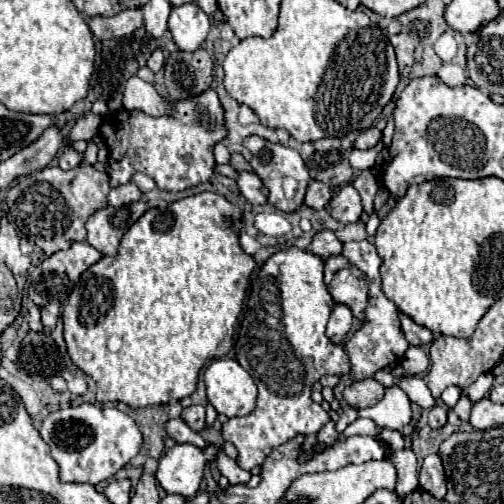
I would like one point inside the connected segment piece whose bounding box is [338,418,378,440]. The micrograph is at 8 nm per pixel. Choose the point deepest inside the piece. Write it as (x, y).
(361, 426)

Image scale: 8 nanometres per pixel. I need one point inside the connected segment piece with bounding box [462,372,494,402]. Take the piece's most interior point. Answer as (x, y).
(477, 391)

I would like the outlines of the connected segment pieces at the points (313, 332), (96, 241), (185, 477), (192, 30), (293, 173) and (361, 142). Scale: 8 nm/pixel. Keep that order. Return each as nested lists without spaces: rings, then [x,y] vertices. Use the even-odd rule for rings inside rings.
[[[290,246],[272,254],[252,280],[244,320],[234,344],[238,364],[258,386],[256,408],[248,416],[230,418],[222,436],[238,448],[238,464],[244,470],[260,466],[270,452],[296,438],[316,434],[328,420],[328,412],[312,400],[312,386],[324,374],[346,374],[350,358],[342,346],[334,346],[324,330],[334,308],[322,280],[320,256]]]
[[[138,200],[130,206],[112,208],[106,206],[90,216],[86,222],[88,244],[94,246],[102,256],[116,256],[118,244],[126,230],[148,210],[148,202]]]
[[[176,444],[160,458],[156,470],[158,484],[168,494],[192,498],[200,488],[206,462],[216,460],[216,450],[216,444],[210,444],[206,450],[200,450],[194,444]]]
[[[194,2],[174,6],[168,18],[168,30],[176,46],[184,52],[194,52],[206,42],[210,30],[210,18]]]
[[[248,136],[244,140],[242,156],[252,164],[254,172],[262,178],[262,182],[270,190],[268,200],[270,200],[272,206],[276,206],[278,210],[284,210],[284,212],[294,212],[304,202],[304,194],[306,194],[306,188],[308,188],[312,178],[308,174],[304,160],[300,158],[300,154],[294,148],[268,142],[260,136]]]
[[[378,128],[362,130],[360,136],[354,142],[354,148],[358,148],[358,150],[370,150],[370,148],[374,148],[380,142],[380,138],[382,138],[382,132]]]

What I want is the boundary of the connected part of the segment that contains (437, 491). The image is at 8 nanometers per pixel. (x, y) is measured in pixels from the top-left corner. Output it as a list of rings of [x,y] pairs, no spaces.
[[[438,454],[426,456],[420,468],[420,488],[424,488],[428,494],[432,494],[434,498],[444,498],[446,494],[446,476],[444,476],[444,468],[440,462]]]

